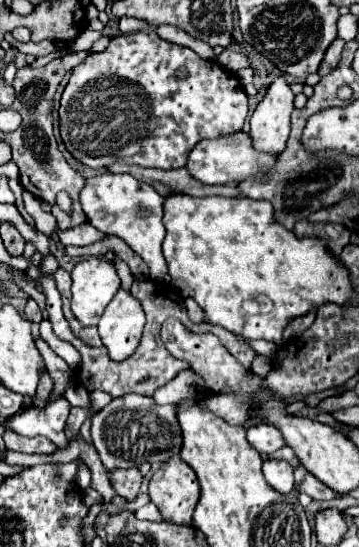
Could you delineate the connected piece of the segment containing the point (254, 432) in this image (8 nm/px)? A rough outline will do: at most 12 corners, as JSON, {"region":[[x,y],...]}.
{"region":[[267,423],[251,425],[247,441],[261,455],[285,445]]}

